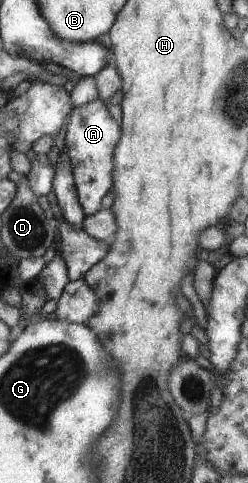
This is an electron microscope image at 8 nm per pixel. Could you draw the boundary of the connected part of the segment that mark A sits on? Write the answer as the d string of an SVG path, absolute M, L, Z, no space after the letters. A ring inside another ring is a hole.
M93 100L69 112L67 131L63 137L65 151L71 163L75 193L85 215L99 209L99 201L111 190L113 185L113 151L119 139L120 127L116 114L101 100Z

